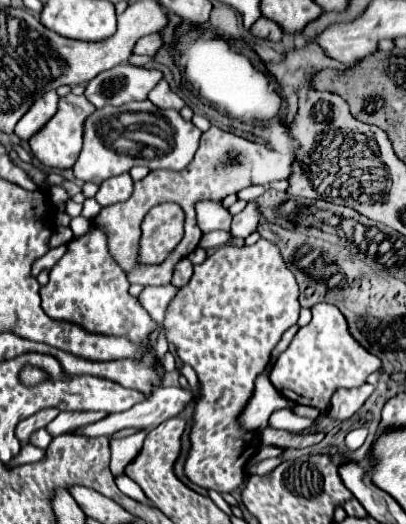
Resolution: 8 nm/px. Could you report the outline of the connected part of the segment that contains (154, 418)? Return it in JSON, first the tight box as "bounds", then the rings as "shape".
{"bounds":[71,388,193,436],"shape":[[[157,388],[153,394],[149,394],[143,402],[135,404],[131,410],[119,412],[119,414],[107,414],[105,418],[79,426],[71,430],[77,436],[113,436],[115,432],[123,428],[155,428],[157,424],[165,422],[167,418],[177,416],[187,402],[191,402],[193,396],[185,388]]]}

